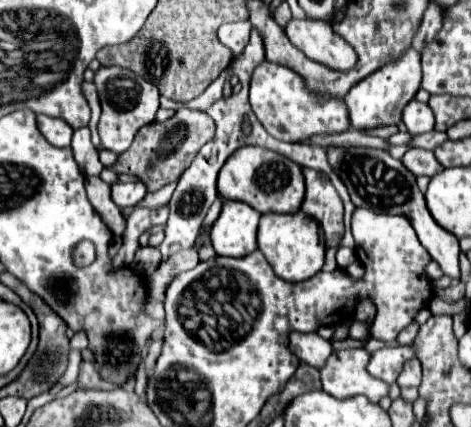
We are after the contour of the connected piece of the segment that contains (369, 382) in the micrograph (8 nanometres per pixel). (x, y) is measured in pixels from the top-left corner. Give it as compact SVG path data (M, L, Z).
M365 348L333 352L325 368L321 368L323 390L339 400L361 394L377 404L389 394L389 384L373 378L367 372L369 358L371 356Z

